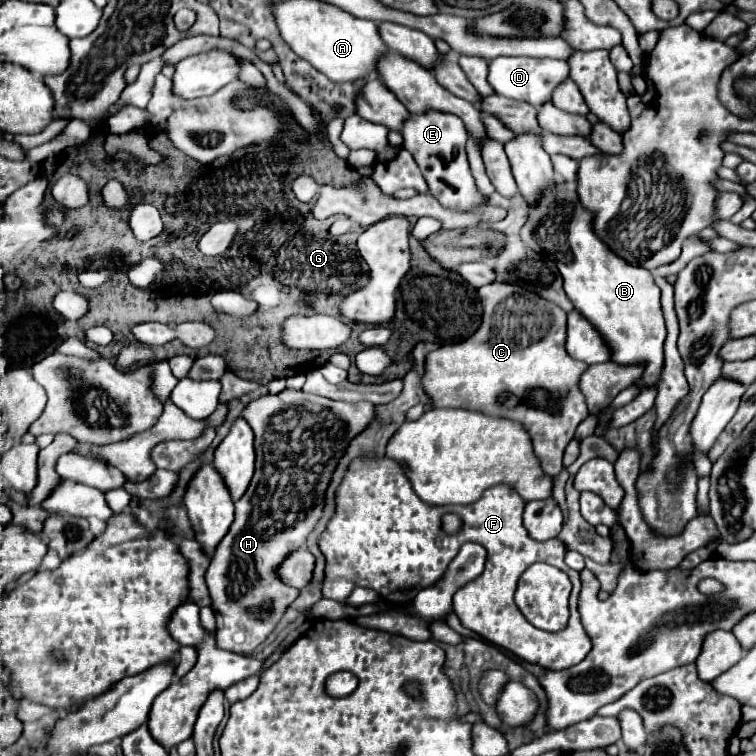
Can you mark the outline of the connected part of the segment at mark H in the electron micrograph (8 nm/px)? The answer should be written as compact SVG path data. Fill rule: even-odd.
M283 389L277 395L263 395L243 409L241 415L255 433L255 475L245 495L239 501L235 501L235 521L229 533L217 545L205 575L213 601L211 607L217 619L215 637L221 649L239 655L253 653L275 629L287 605L297 599L299 589L291 589L283 585L279 579L275 579L275 563L287 557L293 549L299 549L305 543L307 535L313 531L315 523L323 513L323 493L337 467L337 461L345 453L347 441L361 433L363 425L371 421L371 409L373 405L369 401L345 403L295 389Z

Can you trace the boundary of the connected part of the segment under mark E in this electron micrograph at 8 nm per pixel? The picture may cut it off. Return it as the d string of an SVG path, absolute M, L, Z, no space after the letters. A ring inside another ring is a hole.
M425 111L421 115L409 115L403 123L405 133L405 149L419 163L427 183L429 193L439 199L439 203L449 209L469 209L471 205L481 205L483 195L475 189L475 181L465 155L467 131L463 121L457 115L441 113L441 111Z

